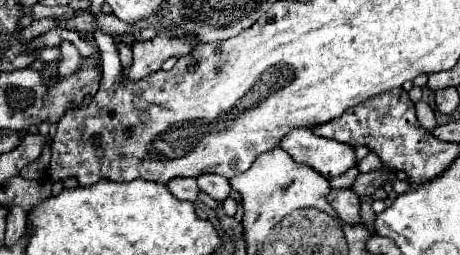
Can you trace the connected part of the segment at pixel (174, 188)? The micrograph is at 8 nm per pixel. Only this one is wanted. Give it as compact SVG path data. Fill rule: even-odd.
M173 178L167 184L167 188L175 198L181 198L181 200L195 202L199 196L199 186L197 186L195 178Z

